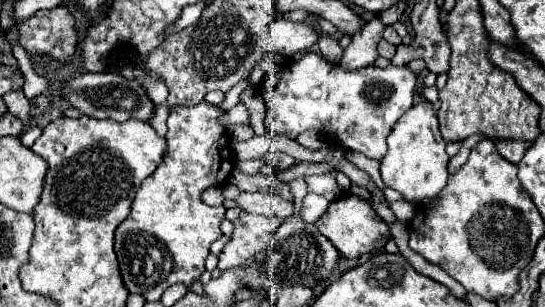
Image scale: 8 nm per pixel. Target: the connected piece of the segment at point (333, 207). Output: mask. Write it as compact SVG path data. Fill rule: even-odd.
M340 196L338 200L330 202L328 210L318 218L316 226L318 232L322 232L340 254L358 256L358 258L370 252L370 248L374 248L374 240L380 240L382 236L390 234L386 222L376 216L370 202L360 200L358 196Z

